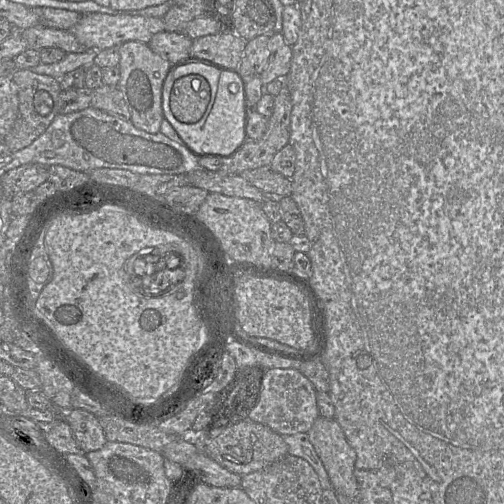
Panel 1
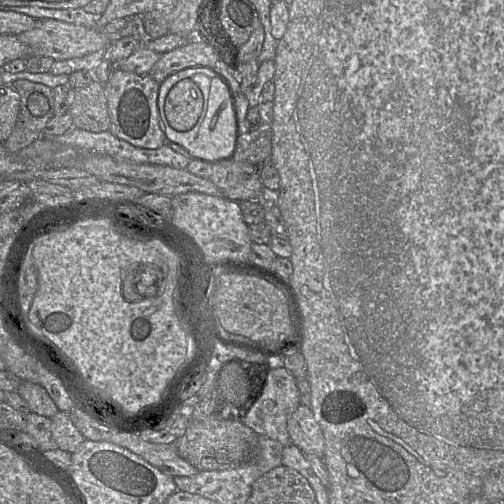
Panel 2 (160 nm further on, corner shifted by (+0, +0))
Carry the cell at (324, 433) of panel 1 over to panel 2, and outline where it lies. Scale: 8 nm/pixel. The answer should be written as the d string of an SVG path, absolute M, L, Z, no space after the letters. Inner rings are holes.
M300 405L288 418L287 430L292 444L304 454L324 456L324 437L312 409Z

